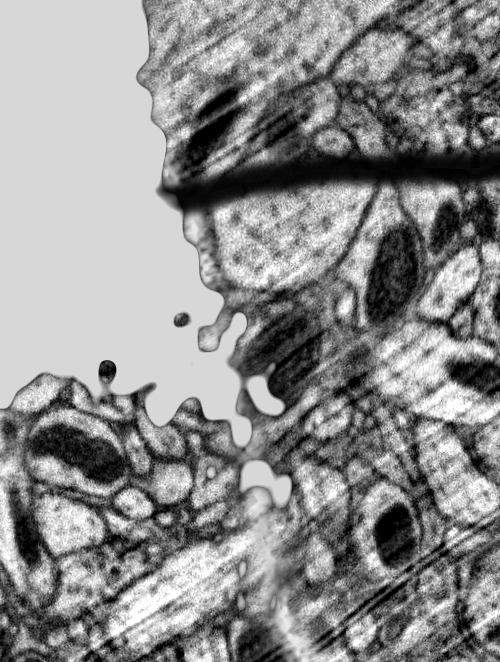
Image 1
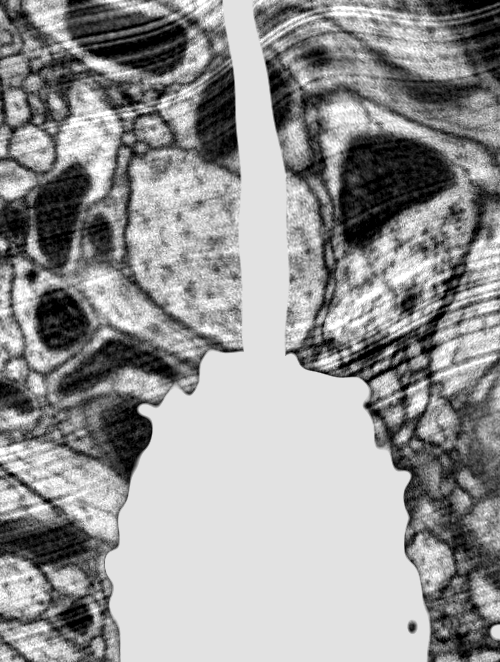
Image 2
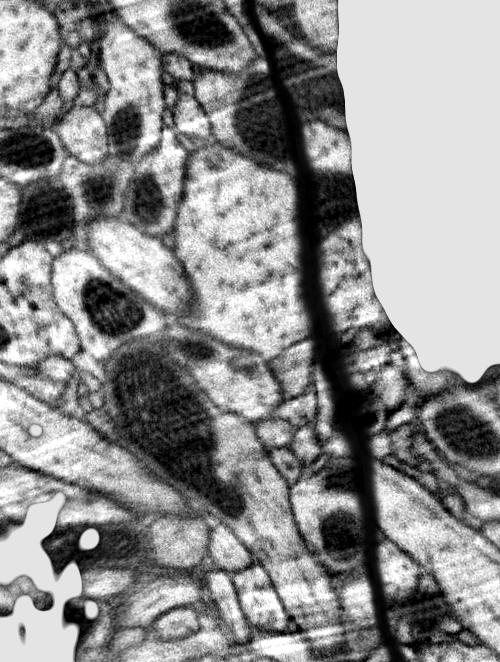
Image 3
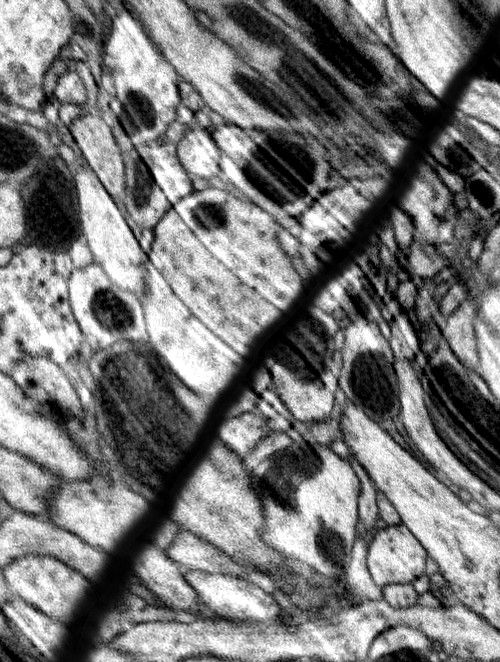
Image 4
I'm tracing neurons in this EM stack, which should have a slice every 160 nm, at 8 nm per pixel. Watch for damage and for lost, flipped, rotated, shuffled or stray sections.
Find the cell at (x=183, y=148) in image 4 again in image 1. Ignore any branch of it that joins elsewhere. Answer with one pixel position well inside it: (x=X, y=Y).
(x=332, y=143)

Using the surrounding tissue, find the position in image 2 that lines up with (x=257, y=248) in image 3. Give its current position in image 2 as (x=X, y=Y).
(x=199, y=262)

